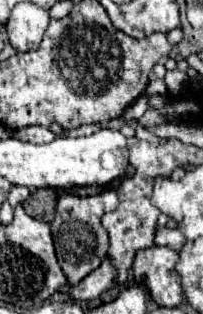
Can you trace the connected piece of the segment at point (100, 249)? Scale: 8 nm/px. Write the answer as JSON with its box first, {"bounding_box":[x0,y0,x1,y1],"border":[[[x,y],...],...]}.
{"bounding_box":[51,189,119,285],"border":[[[113,189],[103,191],[99,195],[91,195],[91,197],[77,197],[71,193],[65,193],[59,197],[57,213],[55,213],[55,219],[51,221],[51,231],[53,231],[57,259],[61,263],[61,269],[65,271],[69,285],[77,285],[85,275],[95,271],[105,259],[109,249],[109,237],[101,225],[101,217],[105,211],[115,211],[117,205],[119,205],[119,199]]]}

